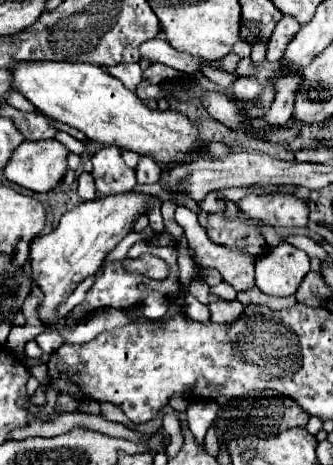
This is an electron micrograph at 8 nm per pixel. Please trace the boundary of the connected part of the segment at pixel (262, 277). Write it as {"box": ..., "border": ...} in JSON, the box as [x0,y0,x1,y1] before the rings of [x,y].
{"box":[255,244,309,296],"border":[[[279,244],[255,262],[255,284],[263,294],[293,296],[309,270],[309,256],[303,250]]]}

